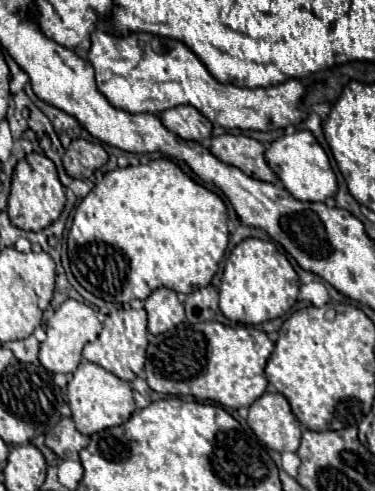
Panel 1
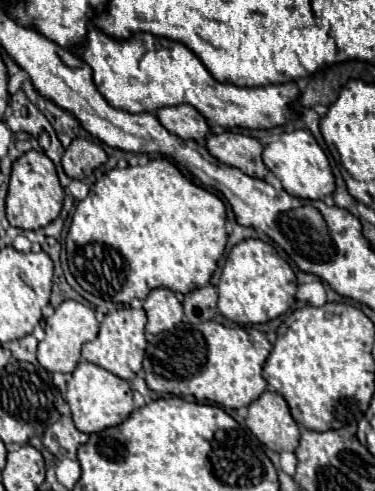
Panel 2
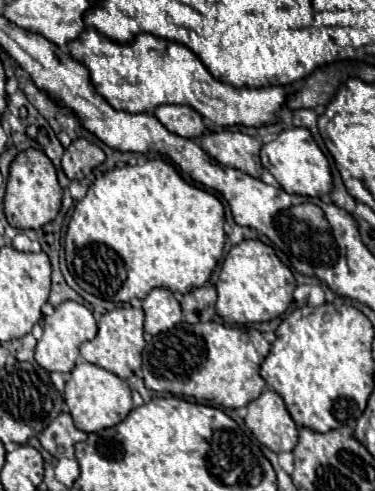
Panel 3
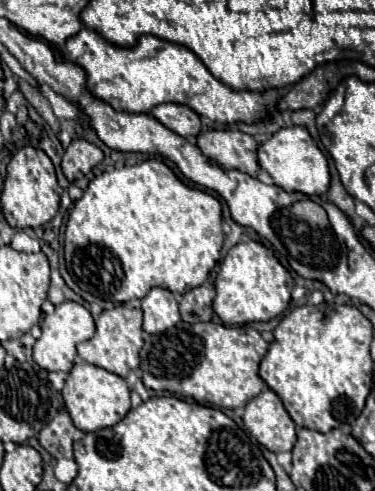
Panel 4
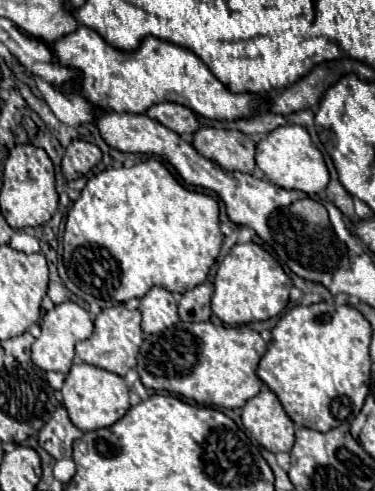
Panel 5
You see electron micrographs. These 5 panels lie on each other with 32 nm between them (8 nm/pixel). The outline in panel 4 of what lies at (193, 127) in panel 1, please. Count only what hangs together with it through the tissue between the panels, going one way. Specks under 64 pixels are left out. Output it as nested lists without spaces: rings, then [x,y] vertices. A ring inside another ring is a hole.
[[[160,104],[150,112],[154,118],[158,118],[168,130],[176,132],[182,138],[194,140],[202,132],[202,120],[200,116],[182,104]]]

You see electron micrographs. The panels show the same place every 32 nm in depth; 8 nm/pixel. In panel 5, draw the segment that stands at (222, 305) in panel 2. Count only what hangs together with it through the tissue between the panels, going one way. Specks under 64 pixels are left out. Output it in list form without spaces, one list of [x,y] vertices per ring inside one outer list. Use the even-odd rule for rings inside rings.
[[[256,242],[234,244],[226,258],[220,262],[218,274],[214,278],[212,312],[230,326],[268,320],[272,316],[278,316],[286,308],[292,286],[294,284],[290,276],[262,246],[258,246]]]

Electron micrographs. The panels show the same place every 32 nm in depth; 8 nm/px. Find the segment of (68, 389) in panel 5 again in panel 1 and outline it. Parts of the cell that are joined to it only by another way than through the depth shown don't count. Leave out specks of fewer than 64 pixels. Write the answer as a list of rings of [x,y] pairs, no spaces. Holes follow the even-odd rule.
[[[82,360],[76,372],[72,374],[72,380],[68,382],[68,400],[70,400],[72,420],[76,428],[86,436],[112,428],[112,426],[120,426],[124,424],[124,420],[128,420],[136,412],[130,384],[120,380],[118,376],[112,376],[112,372],[88,360]]]

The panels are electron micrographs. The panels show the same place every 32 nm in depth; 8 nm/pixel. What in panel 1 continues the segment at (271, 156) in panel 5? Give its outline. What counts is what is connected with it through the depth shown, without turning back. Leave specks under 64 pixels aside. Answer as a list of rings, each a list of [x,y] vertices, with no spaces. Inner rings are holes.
[[[296,130],[294,134],[284,134],[278,140],[274,140],[266,152],[266,162],[278,174],[284,188],[298,200],[326,202],[338,192],[336,174],[330,166],[330,160],[310,130]]]

